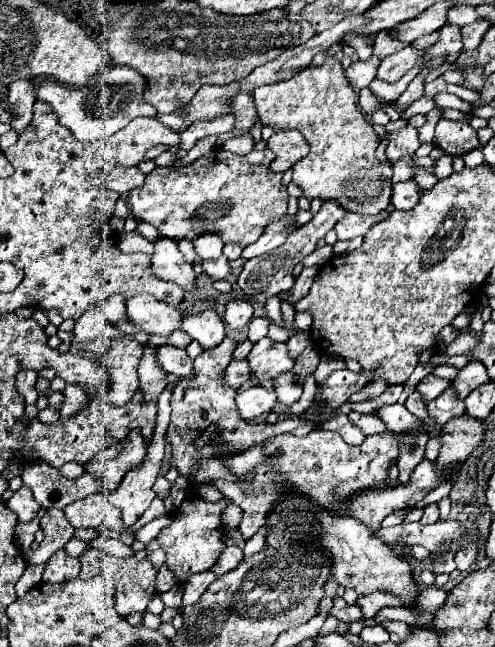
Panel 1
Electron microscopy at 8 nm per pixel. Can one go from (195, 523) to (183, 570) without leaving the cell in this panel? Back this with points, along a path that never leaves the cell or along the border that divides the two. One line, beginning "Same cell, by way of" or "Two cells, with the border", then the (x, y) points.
Same cell, by way of (188, 546)

